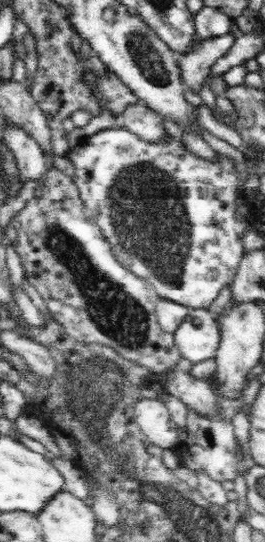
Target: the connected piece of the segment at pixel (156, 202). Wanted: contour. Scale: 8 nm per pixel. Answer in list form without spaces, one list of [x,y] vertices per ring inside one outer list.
[[[117,123],[111,128],[91,135],[83,144],[71,148],[68,153],[68,159],[75,167],[75,176],[72,180],[78,187],[78,195],[85,205],[85,208],[95,215],[96,223],[100,229],[103,229],[105,239],[113,245],[113,233],[119,237],[119,245],[131,253],[130,270],[137,277],[151,282],[152,287],[160,298],[179,303],[189,309],[207,310],[207,307],[215,301],[215,297],[219,295],[219,291],[225,289],[229,283],[234,282],[237,267],[239,267],[243,255],[247,253],[245,247],[243,247],[243,235],[245,235],[245,231],[247,231],[247,227],[245,227],[247,221],[245,221],[245,219],[241,217],[241,213],[239,213],[237,199],[245,198],[246,203],[248,203],[249,199],[246,195],[239,197],[239,187],[243,185],[243,181],[239,179],[239,175],[237,175],[237,171],[235,171],[235,167],[233,166],[233,161],[231,161],[229,157],[221,155],[219,163],[205,161],[205,159],[195,157],[187,147],[183,147],[183,145],[177,143],[173,137],[169,137],[167,131],[166,135],[161,140],[147,142],[147,140],[141,140],[137,134]]]

